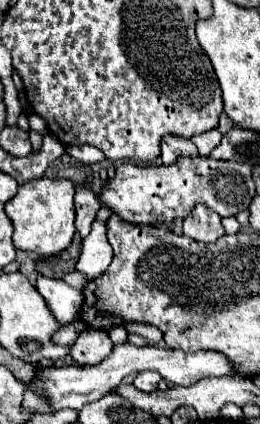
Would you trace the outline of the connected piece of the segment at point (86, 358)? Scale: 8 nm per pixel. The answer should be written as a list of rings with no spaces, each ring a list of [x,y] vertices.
[[[85,331],[71,349],[71,359],[77,365],[97,365],[113,351],[113,343],[103,331]]]

